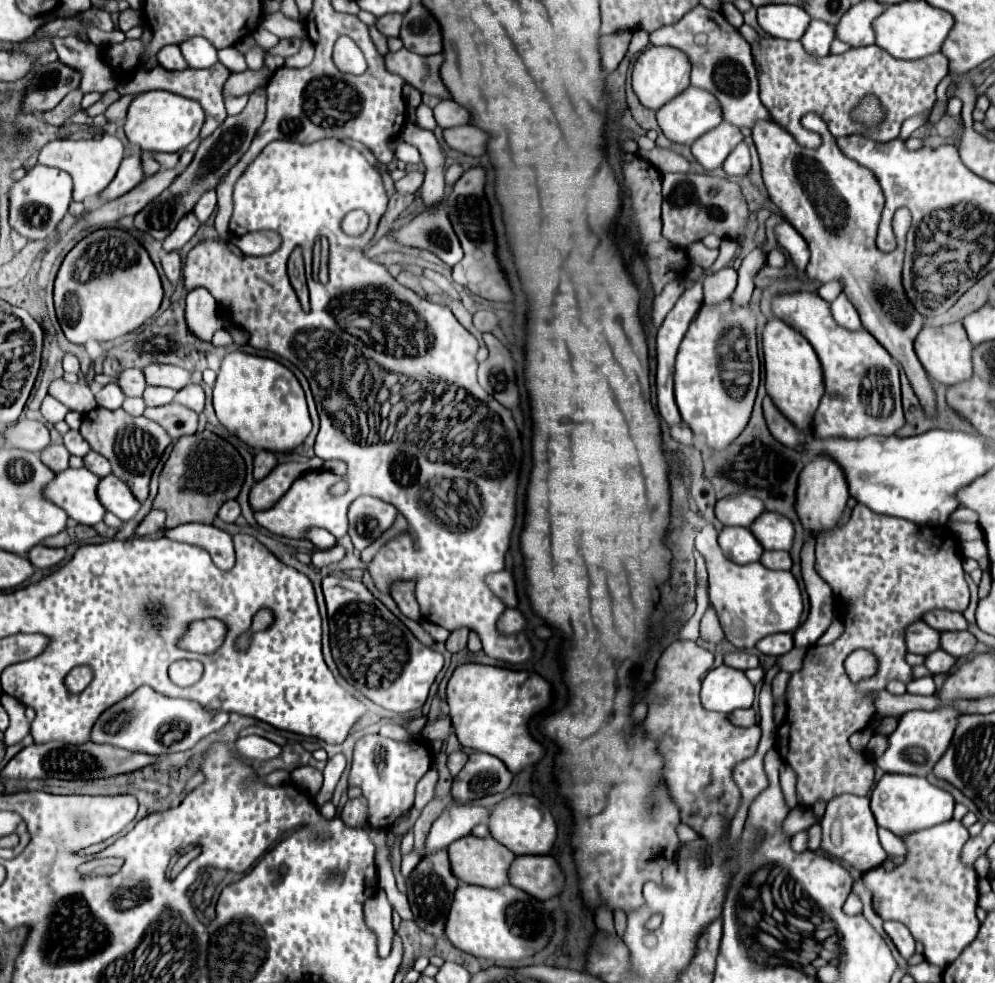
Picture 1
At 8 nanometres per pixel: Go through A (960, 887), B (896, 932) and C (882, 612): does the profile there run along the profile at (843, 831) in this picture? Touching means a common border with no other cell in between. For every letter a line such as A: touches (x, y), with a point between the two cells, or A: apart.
A: touches (871, 868)
B: apart
C: touches (848, 793)

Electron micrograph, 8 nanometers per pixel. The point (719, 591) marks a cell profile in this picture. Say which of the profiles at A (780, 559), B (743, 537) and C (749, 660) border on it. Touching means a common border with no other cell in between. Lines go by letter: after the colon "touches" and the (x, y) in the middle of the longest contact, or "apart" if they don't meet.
A: touches (772, 569)
B: touches (727, 556)
C: touches (743, 649)

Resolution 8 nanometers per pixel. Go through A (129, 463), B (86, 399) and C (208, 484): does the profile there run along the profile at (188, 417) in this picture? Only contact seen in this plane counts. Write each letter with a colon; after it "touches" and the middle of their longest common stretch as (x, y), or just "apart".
A: touches (159, 425)
B: apart
C: touches (185, 435)

